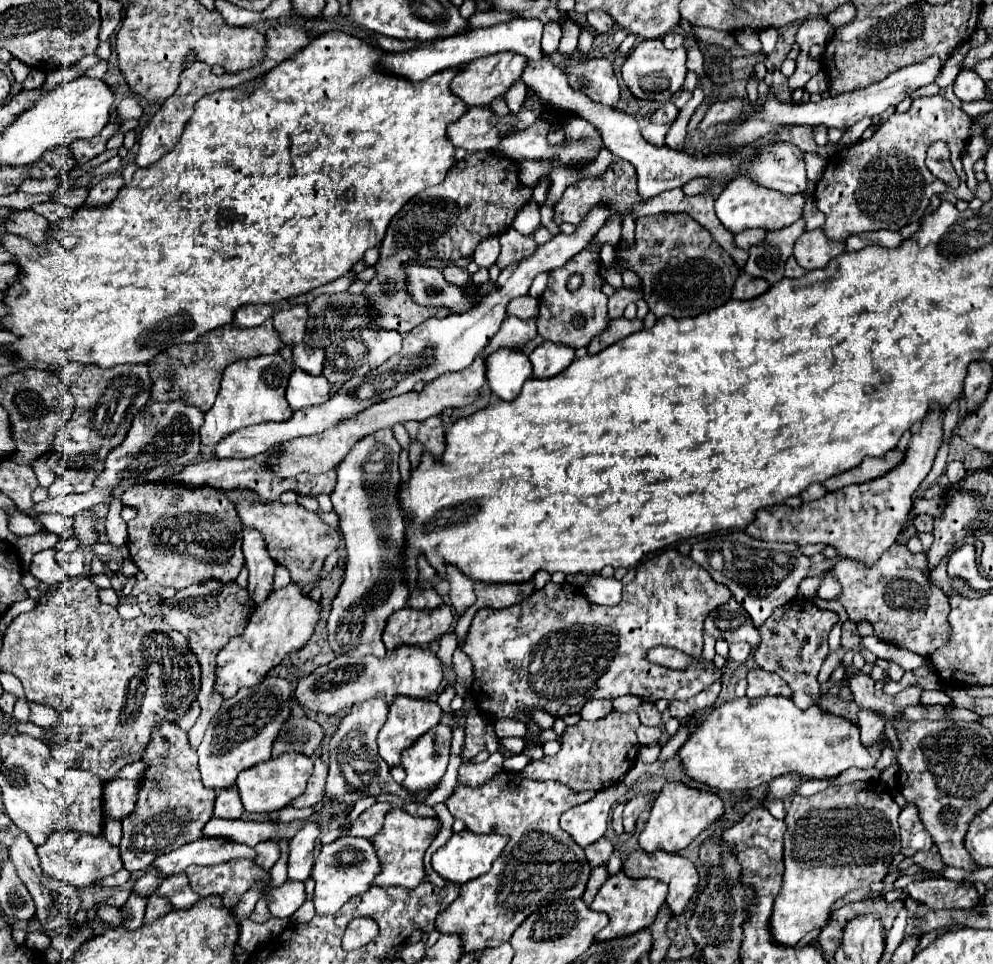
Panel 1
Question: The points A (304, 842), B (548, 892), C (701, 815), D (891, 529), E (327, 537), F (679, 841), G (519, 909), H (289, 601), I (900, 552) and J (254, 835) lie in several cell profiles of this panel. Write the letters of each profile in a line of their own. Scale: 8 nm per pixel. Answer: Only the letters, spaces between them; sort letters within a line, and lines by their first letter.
A
B G
C F
D
E
H
I
J

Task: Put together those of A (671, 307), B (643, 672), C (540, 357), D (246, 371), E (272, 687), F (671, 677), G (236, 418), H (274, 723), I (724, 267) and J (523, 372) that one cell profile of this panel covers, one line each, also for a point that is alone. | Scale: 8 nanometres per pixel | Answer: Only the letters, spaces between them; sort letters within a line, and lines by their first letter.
A I
B F
C
D G
E H
J

